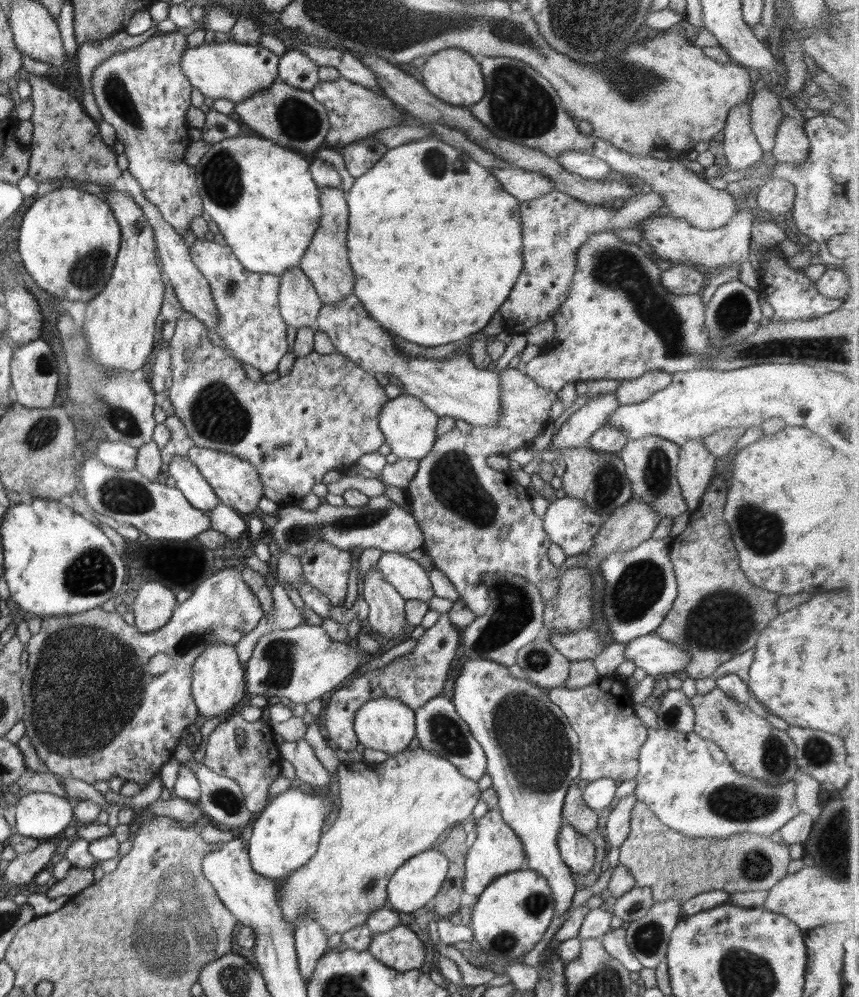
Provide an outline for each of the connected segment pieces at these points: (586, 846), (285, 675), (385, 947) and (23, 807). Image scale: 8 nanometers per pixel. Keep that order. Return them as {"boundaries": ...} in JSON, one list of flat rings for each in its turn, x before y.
{"boundaries":[[[564,823,560,827,557,843,560,856,575,875,584,875,592,871,596,856,592,836,583,835,573,826]],[[306,622,288,630,273,630,260,637,252,656,245,664,246,692,250,696,265,696,270,700,273,697,286,698,292,704,322,701,324,694,336,691,342,681,370,657,368,652,360,650,357,645,357,642,350,640,336,642,320,625,307,625]],[[402,923,386,932,373,933,367,951,376,960,400,972,421,969,426,964,424,943]],[[28,792,18,799,14,832,38,840,70,831,74,807,66,797,48,792]]]}

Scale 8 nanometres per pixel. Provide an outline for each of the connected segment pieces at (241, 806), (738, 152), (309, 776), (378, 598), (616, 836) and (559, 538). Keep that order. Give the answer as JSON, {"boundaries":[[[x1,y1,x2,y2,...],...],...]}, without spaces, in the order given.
{"boundaries":[[[188,761,187,765,200,783,201,797,195,803,212,824,238,833,249,824,250,818,255,818,256,815,246,808,244,795,236,781,216,774,203,762]],[[742,103,729,110,724,131,724,154,731,170,745,170,762,158,762,147,750,127,751,108]],[[304,737,292,742,285,740,278,745,278,748,282,759,293,764,297,778,304,784,310,784,315,793,329,792,330,773,315,757,314,749,305,741]],[[374,565,360,583,360,593,365,602,370,607,370,614,365,621,365,628,373,635,385,641,389,640,404,640,406,638,406,616,404,616,404,598,400,597,398,591,394,589,390,583,384,580,382,573,378,571,378,566]],[[635,794,622,797,608,816,605,840,611,847,619,847,627,839,632,822,632,809,636,801]],[[568,496,550,502,543,528,550,543,562,548,566,556,588,554,604,519,583,500]]]}

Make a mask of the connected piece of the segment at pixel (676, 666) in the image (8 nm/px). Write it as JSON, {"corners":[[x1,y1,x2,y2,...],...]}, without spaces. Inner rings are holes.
{"corners":[[650,633,627,642,625,660,632,660,637,668,648,675,670,676,682,674,690,662,690,655,673,642]]}

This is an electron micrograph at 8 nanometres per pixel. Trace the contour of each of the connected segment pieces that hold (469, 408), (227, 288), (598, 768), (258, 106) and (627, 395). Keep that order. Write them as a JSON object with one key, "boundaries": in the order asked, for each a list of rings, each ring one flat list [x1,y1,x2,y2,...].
{"boundaries":[[[354,294,336,304,323,304,317,318,317,329,326,332,337,352,368,372,392,375,401,382,406,394,419,398,436,416,449,416,476,426,493,426,501,414,499,374,490,368,477,368,464,352,451,358,422,358,401,352,380,324,370,318]],[[197,238,189,248,192,262,206,277,218,313,214,331,223,340,234,358,268,374,278,368,280,358,288,352,287,324,279,311,279,278,274,274,260,274,246,270,228,245]],[[616,676,600,677,589,686,576,689,557,687,546,691,579,736,579,778,589,783,599,778,612,778,617,782,630,780,639,771,639,752,647,739,647,728,637,717,624,682,626,680]],[[276,81,268,90,262,90,250,98,235,104,240,120,260,137,271,140,280,146,303,154,318,152,324,146,330,124,323,104,318,103,311,92,298,90]],[[651,370,638,378,621,381,615,390,616,398,622,406,644,402,655,392,668,388,673,375,665,370]]]}

